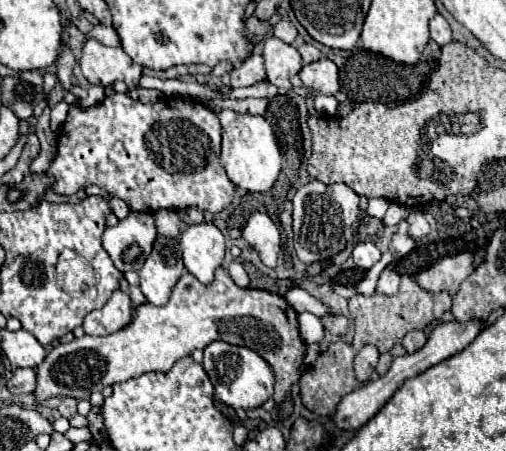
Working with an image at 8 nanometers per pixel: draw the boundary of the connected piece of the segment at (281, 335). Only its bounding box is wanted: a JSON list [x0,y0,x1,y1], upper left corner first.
[34,267,306,403]

